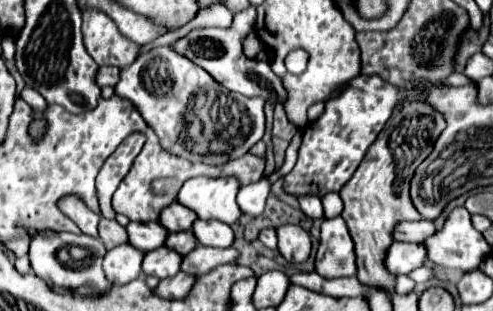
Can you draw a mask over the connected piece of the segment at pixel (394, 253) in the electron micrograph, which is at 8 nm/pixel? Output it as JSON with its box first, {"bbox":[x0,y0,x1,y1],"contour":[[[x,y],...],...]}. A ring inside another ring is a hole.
{"bbox":[387,241,427,275],"contour":[[[395,241],[389,247],[387,267],[395,275],[407,275],[413,269],[421,267],[427,259],[427,247],[423,243],[401,243]]]}

